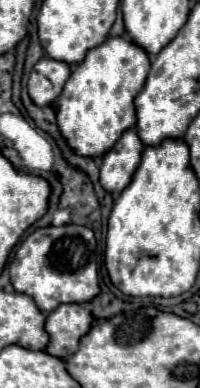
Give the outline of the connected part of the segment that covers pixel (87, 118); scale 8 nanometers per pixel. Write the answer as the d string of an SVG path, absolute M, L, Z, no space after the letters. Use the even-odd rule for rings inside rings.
M113 36L87 52L79 62L61 96L57 98L57 124L69 146L83 156L103 156L119 140L123 130L135 126L135 96L145 84L151 62L145 48L129 38Z

